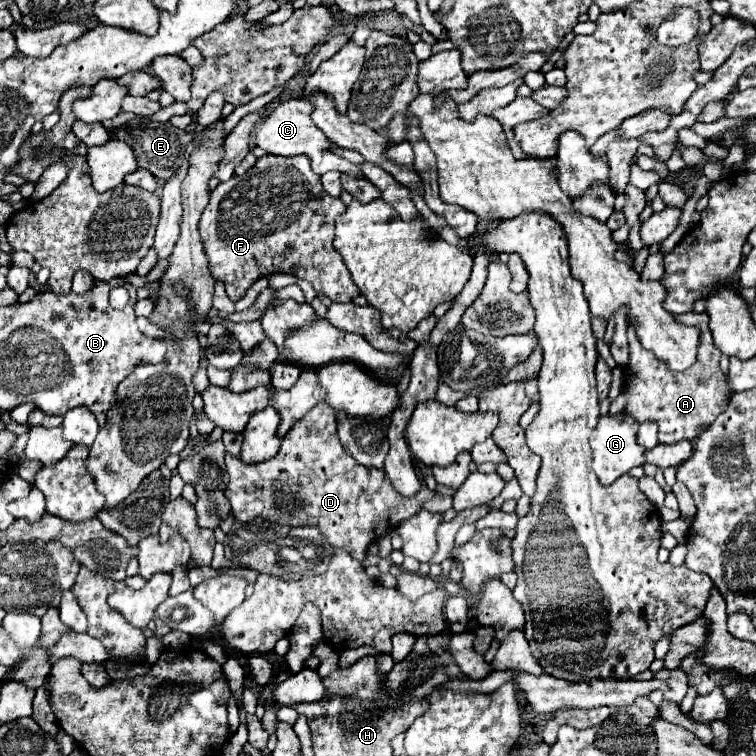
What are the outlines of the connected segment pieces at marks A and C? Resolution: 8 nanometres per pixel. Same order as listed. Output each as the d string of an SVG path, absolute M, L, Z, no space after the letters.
M688 312L688 314L676 316L676 320L680 320L684 324L700 326L700 330L702 330L698 360L692 368L688 368L686 372L680 372L680 374L678 372L676 374L668 372L668 368L664 368L664 364L660 364L660 360L656 360L656 356L652 356L652 352L642 348L642 344L636 340L634 330L628 328L630 364L624 368L624 374L628 374L628 376L624 376L626 378L624 394L626 394L626 400L628 400L626 412L630 416L634 416L640 424L646 422L646 420L658 422L660 444L694 440L728 406L728 400L726 400L726 390L728 388L726 388L724 374L718 366L722 354L712 344L712 334L710 334L710 328L708 328L708 316L704 312L702 314Z
M288 100L282 102L278 108L272 110L272 114L260 122L260 128L256 128L256 146L260 146L262 150L266 150L268 154L280 154L280 156L298 156L298 154L306 154L312 160L312 170L322 176L330 170L338 170L338 172L346 172L350 176L356 178L364 178L360 168L356 168L354 164L350 164L348 160L336 156L332 152L332 142L324 136L324 132L320 128L316 128L316 124L312 122L310 114L312 114L314 106L308 100Z

